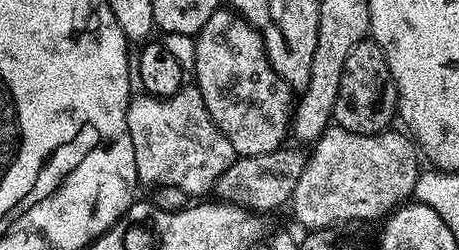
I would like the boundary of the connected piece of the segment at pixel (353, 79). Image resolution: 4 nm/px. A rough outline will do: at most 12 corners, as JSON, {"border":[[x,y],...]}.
{"border":[[356,44],[340,72],[333,121],[378,134],[398,89],[384,52]]}

